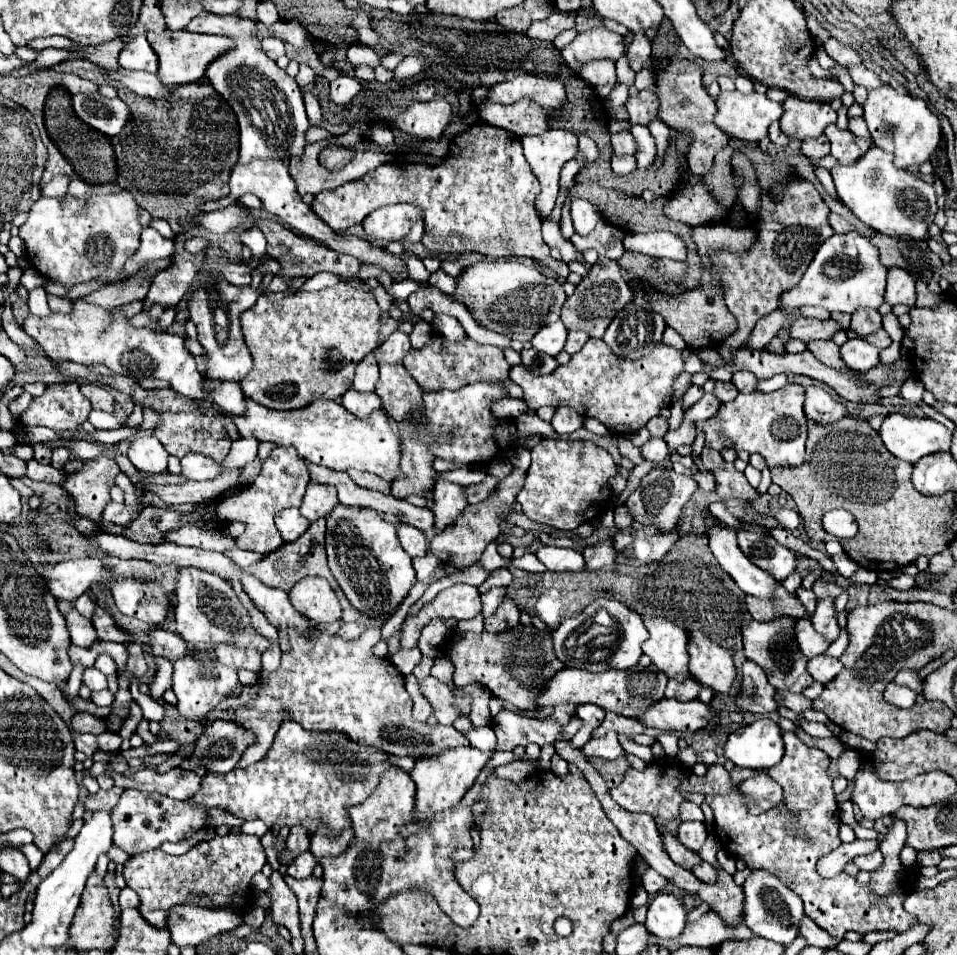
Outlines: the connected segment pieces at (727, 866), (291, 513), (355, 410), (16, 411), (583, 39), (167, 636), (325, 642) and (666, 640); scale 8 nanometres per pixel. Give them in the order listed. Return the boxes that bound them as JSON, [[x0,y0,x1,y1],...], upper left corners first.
[[717,850,737,876],[275,508,309,542],[341,390,381,420],[9,392,33,420],[561,28,625,76],[149,628,187,662],[231,570,469,768],[643,618,689,682]]

